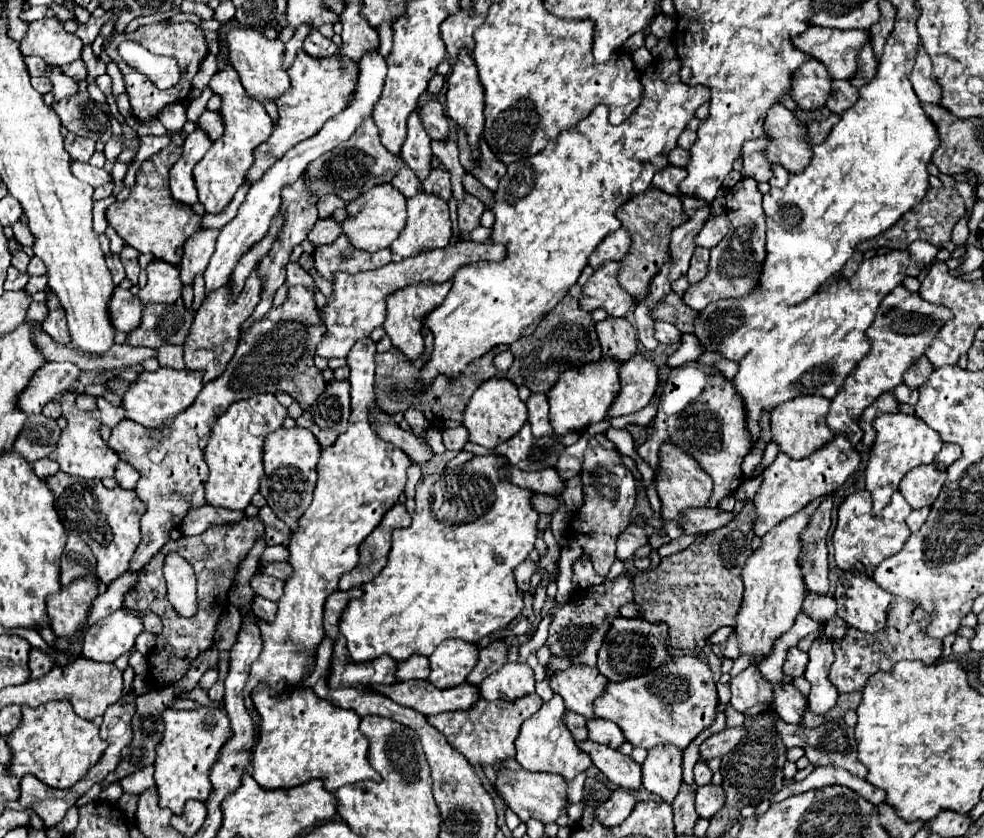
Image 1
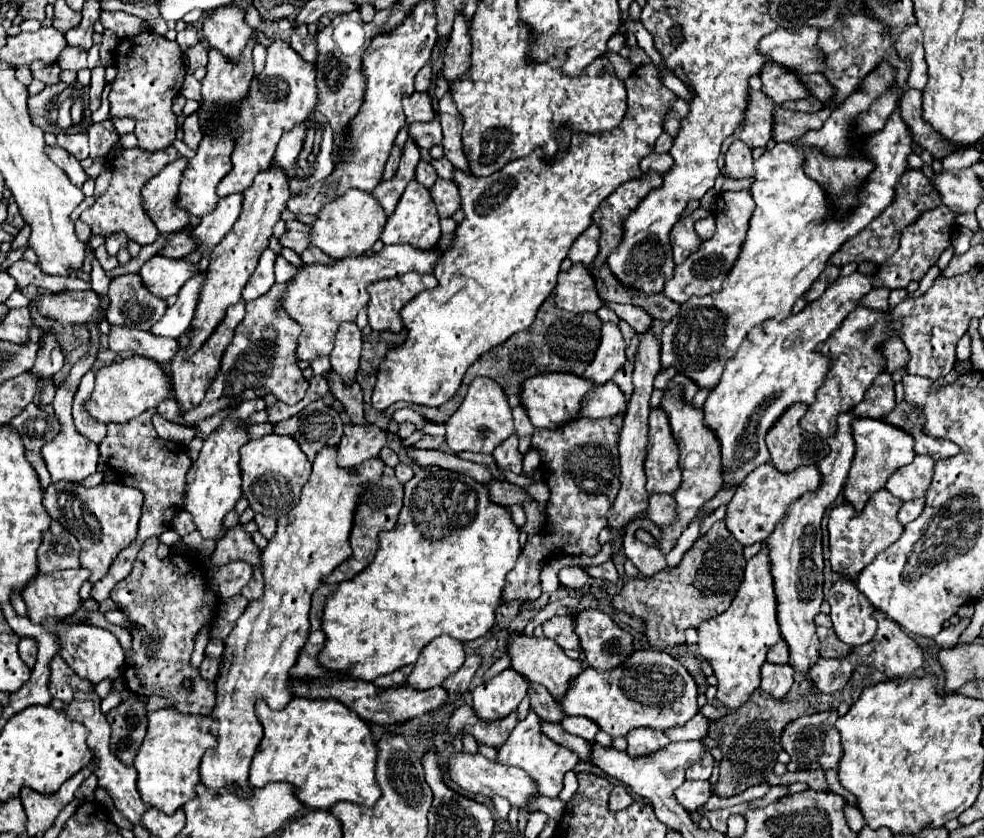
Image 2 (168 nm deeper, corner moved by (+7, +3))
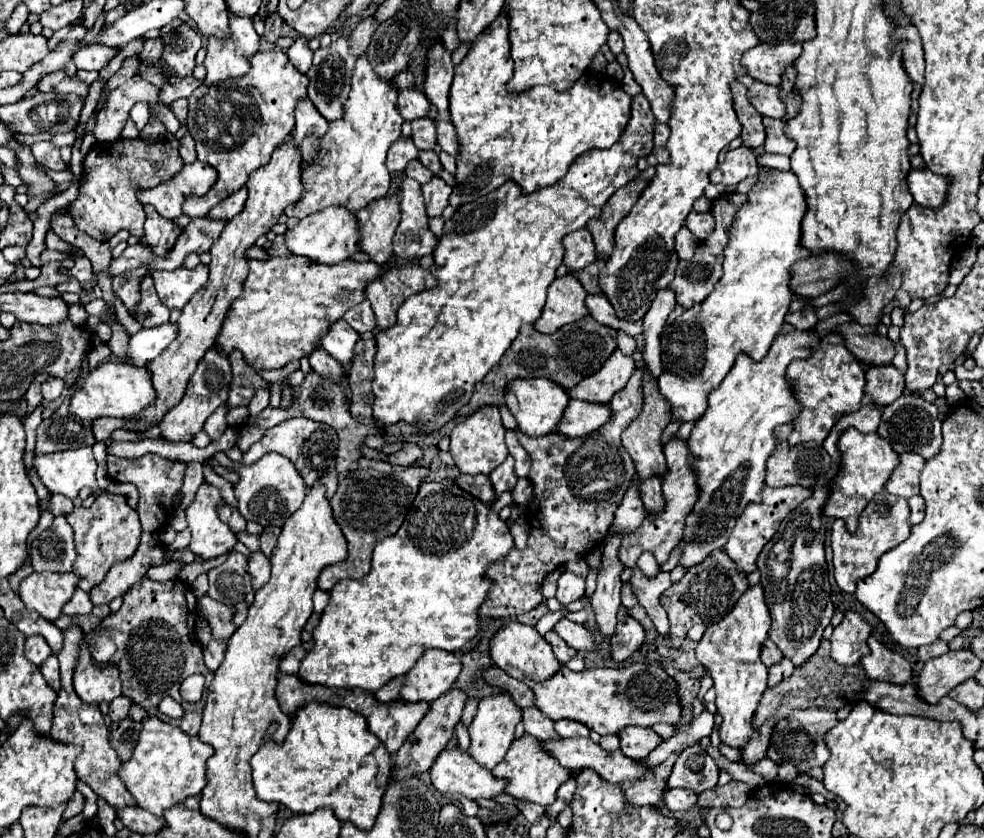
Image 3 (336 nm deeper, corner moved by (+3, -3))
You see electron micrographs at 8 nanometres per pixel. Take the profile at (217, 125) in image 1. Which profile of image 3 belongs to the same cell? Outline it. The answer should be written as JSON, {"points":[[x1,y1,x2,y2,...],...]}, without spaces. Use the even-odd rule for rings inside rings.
{"points":[[186,133,182,139,180,139,180,157,184,163,192,163,196,161,196,149,194,149,194,139,190,133]]}

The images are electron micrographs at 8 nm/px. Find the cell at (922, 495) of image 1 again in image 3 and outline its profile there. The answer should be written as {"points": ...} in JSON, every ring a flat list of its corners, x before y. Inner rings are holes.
{"points":[[900,455,900,465,896,471,892,471,892,477,886,483,886,491,904,499,920,495,920,471,924,469,924,463,926,461,920,455]]}

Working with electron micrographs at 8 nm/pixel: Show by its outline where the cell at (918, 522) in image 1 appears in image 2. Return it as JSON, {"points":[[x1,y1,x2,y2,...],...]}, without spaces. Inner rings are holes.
{"points":[[920,497,920,499,904,501,902,507,900,507,900,511,898,511,898,521,900,521,902,525,908,525,910,521,914,521,914,519,922,513,922,509,924,509,924,499,922,499,922,497]]}

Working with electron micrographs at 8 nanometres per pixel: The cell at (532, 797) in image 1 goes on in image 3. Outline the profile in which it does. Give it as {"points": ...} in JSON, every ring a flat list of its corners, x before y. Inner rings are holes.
{"points":[[444,749,430,769,432,785,442,793,458,793,468,799,494,799,504,793,508,779,496,779,460,749]]}

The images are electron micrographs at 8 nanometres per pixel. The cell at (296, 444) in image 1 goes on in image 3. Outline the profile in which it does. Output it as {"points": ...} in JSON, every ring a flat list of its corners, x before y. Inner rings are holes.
{"points":[[266,453,262,459,258,459,252,465,234,463,232,467,240,475,240,481,234,485,238,511,248,521,256,521,262,527,268,527,268,525,282,527,306,497,304,477,300,475,300,471,296,471,296,467,292,467,292,461,284,459,284,455,280,453]]}

